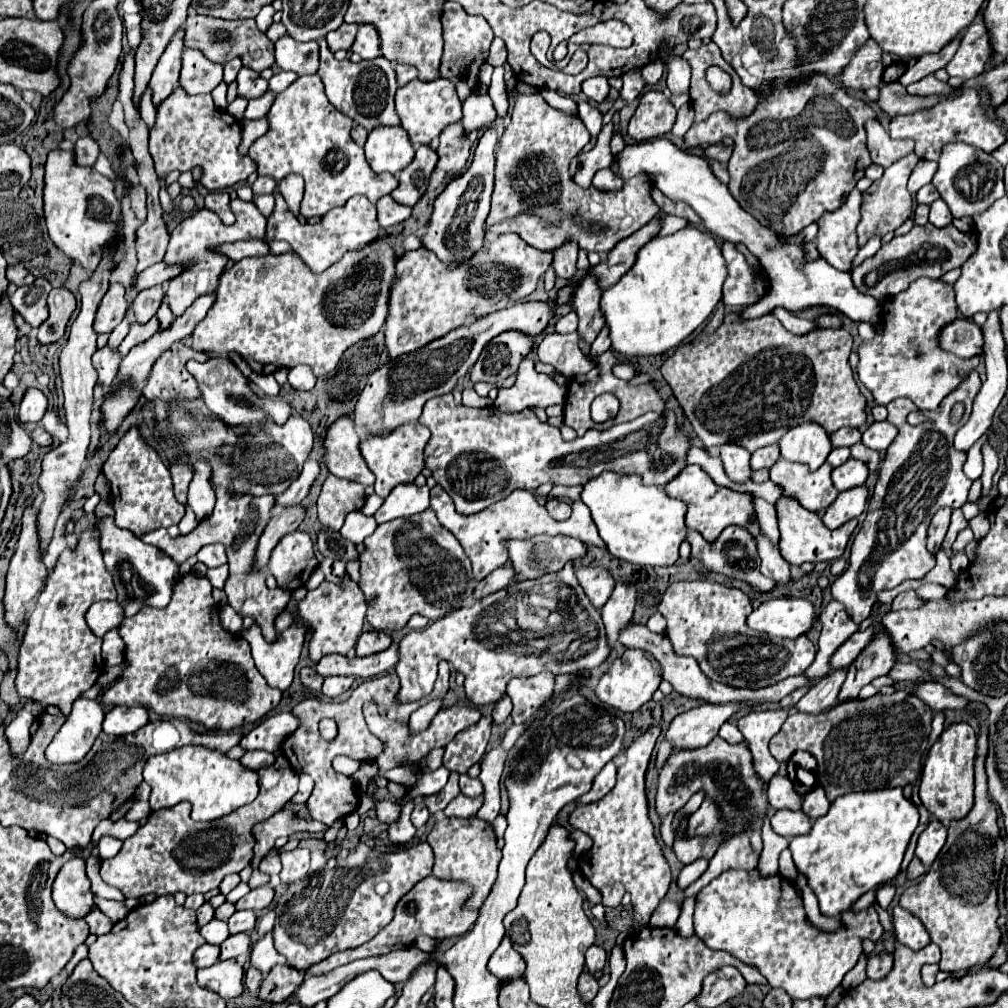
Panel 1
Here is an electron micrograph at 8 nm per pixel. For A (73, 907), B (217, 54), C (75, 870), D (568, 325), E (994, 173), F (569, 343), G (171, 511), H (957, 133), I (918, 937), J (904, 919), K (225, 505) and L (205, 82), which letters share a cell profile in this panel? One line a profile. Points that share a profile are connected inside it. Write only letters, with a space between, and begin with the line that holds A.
A C
B
D
E
F
G
H
I J
K
L

